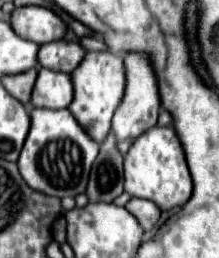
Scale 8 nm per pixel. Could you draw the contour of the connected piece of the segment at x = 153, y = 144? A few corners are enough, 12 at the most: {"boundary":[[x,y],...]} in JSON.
{"boundary":[[154,126],[124,158],[124,192],[160,210],[190,200],[172,126]]}

